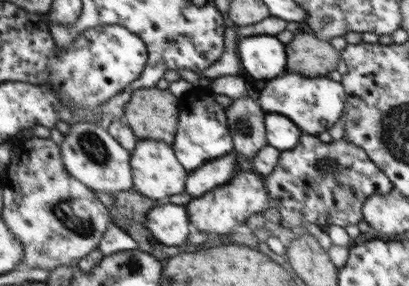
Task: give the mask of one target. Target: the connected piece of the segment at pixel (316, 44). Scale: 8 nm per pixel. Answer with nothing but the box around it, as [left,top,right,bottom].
[285,29,340,76]

